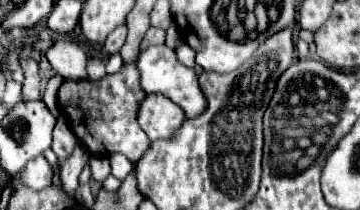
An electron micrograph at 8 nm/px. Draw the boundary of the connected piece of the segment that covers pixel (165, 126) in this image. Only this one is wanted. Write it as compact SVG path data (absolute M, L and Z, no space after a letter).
M146 95L138 107L138 123L154 141L170 137L184 121L184 111L164 95Z

